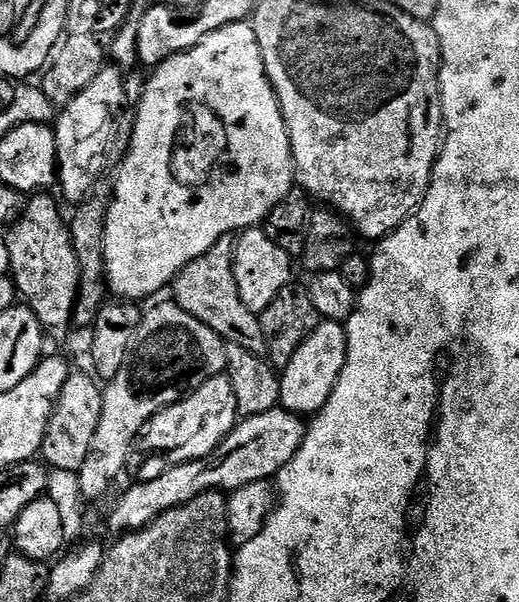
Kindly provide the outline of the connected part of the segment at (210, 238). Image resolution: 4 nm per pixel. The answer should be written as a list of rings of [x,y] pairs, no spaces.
[[[250,22],[230,23],[204,37],[192,51],[182,51],[180,55],[169,57],[160,67],[150,72],[146,87],[142,88],[139,99],[139,112],[133,118],[131,128],[131,144],[126,155],[118,164],[119,176],[114,176],[115,195],[111,199],[111,208],[107,214],[105,225],[105,269],[107,285],[112,296],[123,301],[144,301],[150,295],[163,291],[174,284],[176,277],[201,253],[213,249],[217,241],[226,235],[234,236],[249,227],[257,227],[267,218],[273,205],[285,197],[291,188],[296,186],[295,162],[291,156],[289,133],[271,87],[271,79],[265,73],[265,65],[261,57],[261,49],[257,45],[257,33]]]

